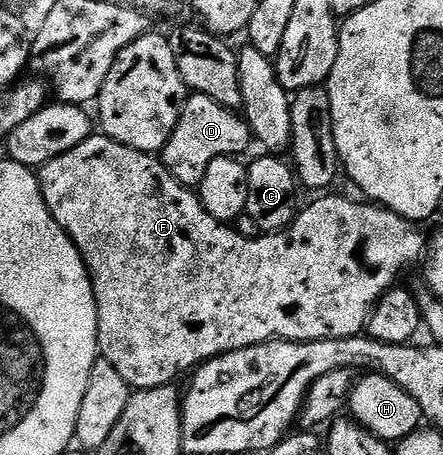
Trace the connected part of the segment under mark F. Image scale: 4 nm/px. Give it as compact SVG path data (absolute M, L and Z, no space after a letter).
M92 134L88 140L81 142L81 146L77 146L73 150L69 150L69 154L61 154L57 158L53 158L48 164L43 165L37 172L39 185L43 191L45 202L49 206L49 210L53 214L53 218L68 232L71 239L79 245L79 253L83 256L83 261L87 264L87 273L91 275L91 285L95 287L95 301L97 302L97 314L99 315L99 355L111 363L111 368L117 370L117 374L121 374L121 378L127 384L128 388L138 390L140 388L156 388L157 386L165 386L166 384L175 384L178 376L186 377L192 370L204 365L209 360L215 359L216 356L223 355L224 352L236 352L242 348L248 348L254 344L264 344L267 340L336 340L337 338L349 338L350 336L358 336L367 327L367 319L371 317L371 310L375 307L378 300L382 298L390 288L396 287L399 275L406 270L410 264L418 265L425 255L425 236L418 232L416 225L412 221L399 216L396 212L392 212L389 208L384 208L374 202L362 202L358 204L355 200L346 200L343 196L327 196L331 194L323 194L320 200L315 200L311 205L304 207L302 211L295 217L288 228L281 232L272 232L270 234L262 234L255 240L247 240L239 232L236 231L230 223L213 218L213 214L209 214L205 210L205 206L201 203L198 195L192 189L186 188L163 164L162 159L156 158L150 152L138 152L129 146L125 146L116 140L110 140L102 134Z

